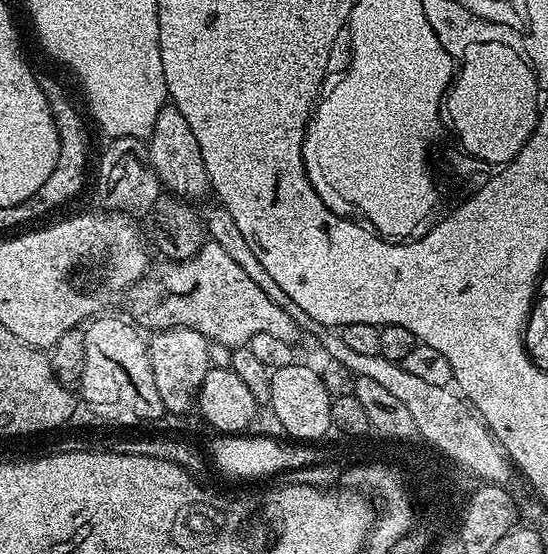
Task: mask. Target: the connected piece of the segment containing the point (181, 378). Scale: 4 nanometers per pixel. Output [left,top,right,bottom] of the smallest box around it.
[147,327,213,413]

